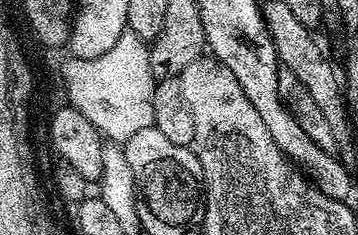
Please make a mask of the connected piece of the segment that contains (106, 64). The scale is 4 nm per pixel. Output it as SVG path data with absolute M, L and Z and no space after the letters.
M126 31L104 55L94 59L69 56L68 62L60 69L64 89L68 92L67 104L82 111L82 115L86 115L86 119L90 119L90 123L94 123L96 130L109 142L126 142L130 135L154 126L154 87L157 78L152 76L149 52L149 46L142 38Z

